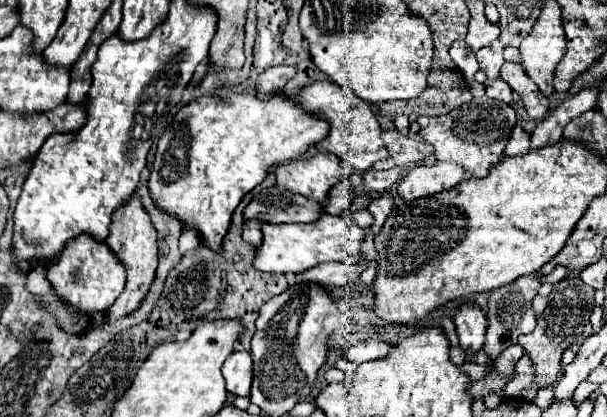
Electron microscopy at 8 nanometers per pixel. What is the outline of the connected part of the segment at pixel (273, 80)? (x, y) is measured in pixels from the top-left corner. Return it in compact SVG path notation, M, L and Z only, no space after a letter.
M272 66L264 70L256 80L256 92L258 94L276 94L276 90L282 90L288 80L296 76L296 66Z

